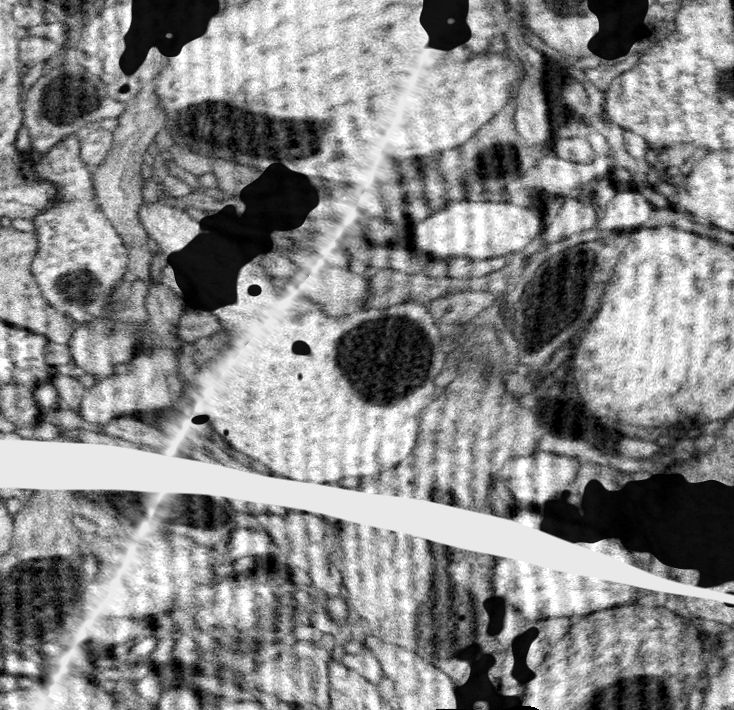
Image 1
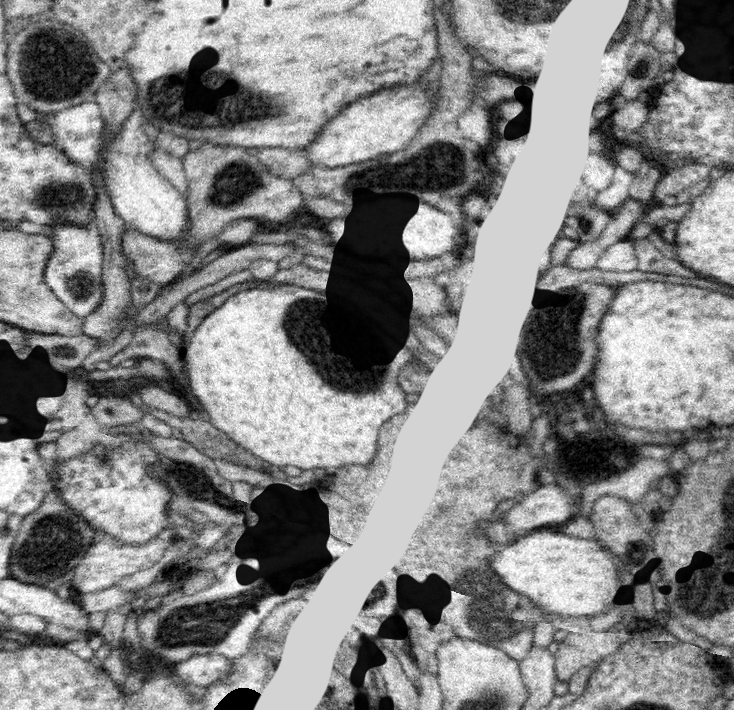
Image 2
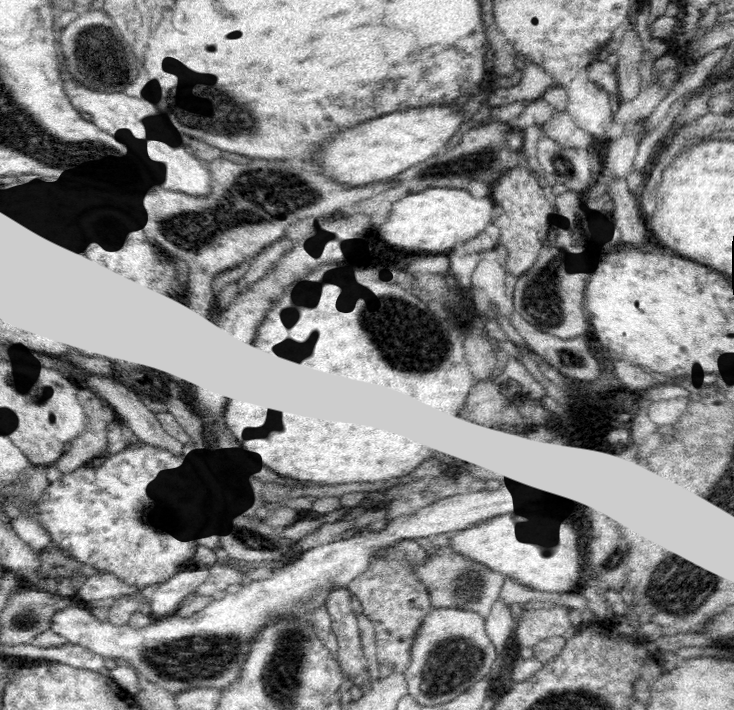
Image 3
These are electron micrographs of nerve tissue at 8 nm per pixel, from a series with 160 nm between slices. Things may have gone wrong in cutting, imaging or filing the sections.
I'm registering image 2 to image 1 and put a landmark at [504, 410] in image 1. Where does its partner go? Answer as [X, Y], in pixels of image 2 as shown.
[520, 455]

